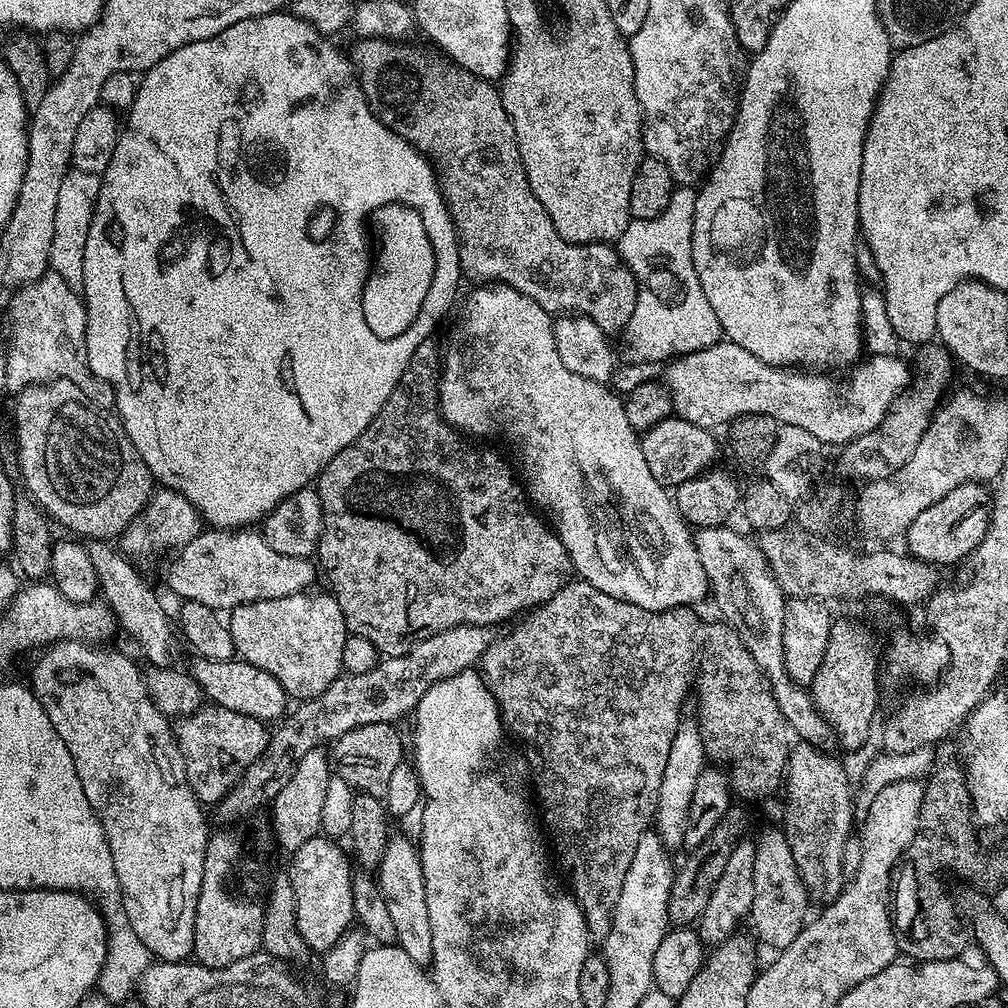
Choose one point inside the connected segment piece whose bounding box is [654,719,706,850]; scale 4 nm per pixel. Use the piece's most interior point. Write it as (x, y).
(688, 751)

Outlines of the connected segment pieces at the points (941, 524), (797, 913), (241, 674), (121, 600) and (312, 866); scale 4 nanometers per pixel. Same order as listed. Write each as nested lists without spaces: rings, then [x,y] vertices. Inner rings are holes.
[[[977,481],[963,483],[957,489],[950,490],[934,506],[922,510],[905,533],[904,542],[907,542],[909,548],[907,551],[915,559],[937,566],[954,564],[962,559],[965,561],[981,544],[989,526],[991,509],[982,488],[983,485]]]
[[[779,827],[766,829],[760,840],[755,841],[755,846],[754,902],[750,921],[752,920],[752,928],[756,931],[755,939],[761,945],[769,944],[773,950],[779,950],[790,946],[790,942],[794,942],[794,938],[798,938],[798,934],[804,929],[810,907],[808,891],[804,889],[794,854],[790,854],[790,846]]]
[[[199,658],[193,659],[193,661],[193,664],[190,665],[192,677],[196,679],[198,686],[204,691],[205,697],[215,707],[234,710],[238,714],[246,714],[250,718],[258,718],[265,722],[276,719],[279,721],[289,711],[290,697],[288,693],[278,682],[278,678],[266,674],[266,670],[258,670],[239,658],[226,662]]]
[[[107,540],[83,541],[86,554],[90,554],[90,562],[94,565],[96,577],[100,580],[99,591],[103,603],[112,610],[112,615],[119,627],[140,647],[140,652],[149,661],[149,665],[167,668],[173,663],[172,655],[176,652],[178,636],[174,624],[168,621],[164,608],[155,592],[149,588],[143,578],[136,573],[136,568],[124,556],[119,556]]]
[[[323,834],[302,842],[296,852],[291,853],[292,865],[286,869],[288,881],[294,886],[296,903],[296,925],[305,945],[320,954],[326,954],[353,927],[356,911],[352,893],[353,867],[335,839]]]

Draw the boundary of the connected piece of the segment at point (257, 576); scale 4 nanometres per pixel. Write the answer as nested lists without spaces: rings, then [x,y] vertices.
[[[202,530],[198,538],[194,538],[173,556],[176,557],[168,568],[169,590],[174,595],[180,596],[181,601],[202,602],[202,606],[210,606],[217,610],[231,610],[237,608],[239,604],[298,594],[311,589],[315,585],[312,583],[316,580],[316,572],[318,576],[317,565],[311,559],[278,554],[278,550],[270,550],[263,535],[256,530]]]

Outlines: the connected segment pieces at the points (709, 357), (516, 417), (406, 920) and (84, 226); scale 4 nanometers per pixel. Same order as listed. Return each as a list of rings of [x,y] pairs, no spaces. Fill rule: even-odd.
[[[724,338],[711,344],[709,348],[700,348],[697,352],[688,352],[685,356],[675,357],[665,367],[669,368],[664,372],[662,383],[668,389],[672,399],[673,413],[681,420],[694,422],[694,426],[716,430],[719,424],[727,426],[746,414],[766,414],[773,416],[777,425],[802,426],[802,430],[814,434],[814,438],[818,438],[825,446],[831,446],[831,444],[843,446],[851,440],[858,439],[862,434],[870,434],[870,430],[877,428],[884,421],[886,413],[891,412],[897,396],[910,384],[909,361],[907,364],[906,361],[900,360],[899,355],[869,355],[867,359],[857,363],[847,373],[848,380],[842,381],[836,388],[835,382],[828,377],[831,375],[823,371],[776,368],[772,364],[762,362],[762,358],[754,358],[750,350],[742,350],[742,346]]]
[[[485,283],[483,286],[473,288],[476,289],[464,300],[464,313],[461,314],[460,325],[452,336],[452,345],[449,346],[448,352],[446,348],[442,356],[438,395],[444,421],[461,433],[473,432],[476,436],[496,436],[501,432],[512,443],[512,448],[520,459],[519,475],[522,480],[524,475],[523,483],[526,485],[527,495],[531,497],[535,507],[541,513],[547,516],[548,512],[547,519],[550,521],[550,527],[562,542],[562,546],[566,546],[566,554],[570,554],[573,573],[579,579],[594,586],[594,590],[602,590],[602,594],[610,594],[610,598],[630,602],[642,610],[668,612],[672,608],[681,606],[696,606],[696,603],[703,596],[707,597],[710,592],[706,570],[698,560],[698,550],[676,508],[673,493],[665,485],[660,484],[658,478],[654,478],[654,474],[650,474],[650,466],[646,466],[646,458],[642,458],[640,436],[630,426],[630,418],[626,418],[625,401],[621,397],[619,400],[611,392],[608,384],[599,384],[578,374],[570,374],[570,370],[562,366],[562,358],[558,358],[558,346],[554,342],[553,317],[541,304],[534,302],[534,298],[526,298],[526,294],[505,284]]]
[[[403,834],[389,837],[381,864],[376,871],[376,879],[390,912],[390,918],[393,919],[397,947],[404,950],[416,965],[429,967],[433,958],[433,934],[430,930],[425,879],[422,878],[419,849],[409,837]]]
[[[69,170],[58,189],[58,202],[54,209],[54,242],[50,242],[48,266],[66,282],[66,286],[82,289],[82,262],[86,255],[86,234],[90,234],[90,222],[94,218],[94,206],[98,202],[100,176],[94,172]]]

